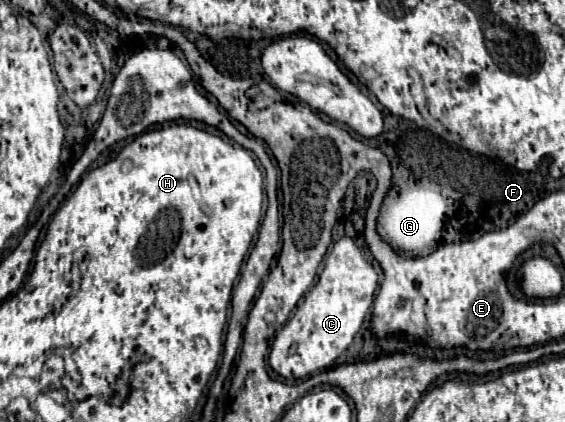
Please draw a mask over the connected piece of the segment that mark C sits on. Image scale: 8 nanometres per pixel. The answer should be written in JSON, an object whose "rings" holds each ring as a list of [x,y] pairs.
{"rings":[[[349,236],[335,242],[317,284],[297,306],[291,320],[276,333],[269,366],[289,380],[292,377],[304,379],[331,366],[361,330],[363,320],[373,306],[377,286],[379,274],[373,264],[365,260],[361,248]]]}

